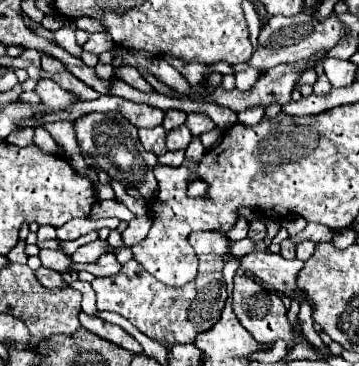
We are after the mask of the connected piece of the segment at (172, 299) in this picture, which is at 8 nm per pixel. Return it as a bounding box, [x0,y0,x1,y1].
[91,231,227,345]

